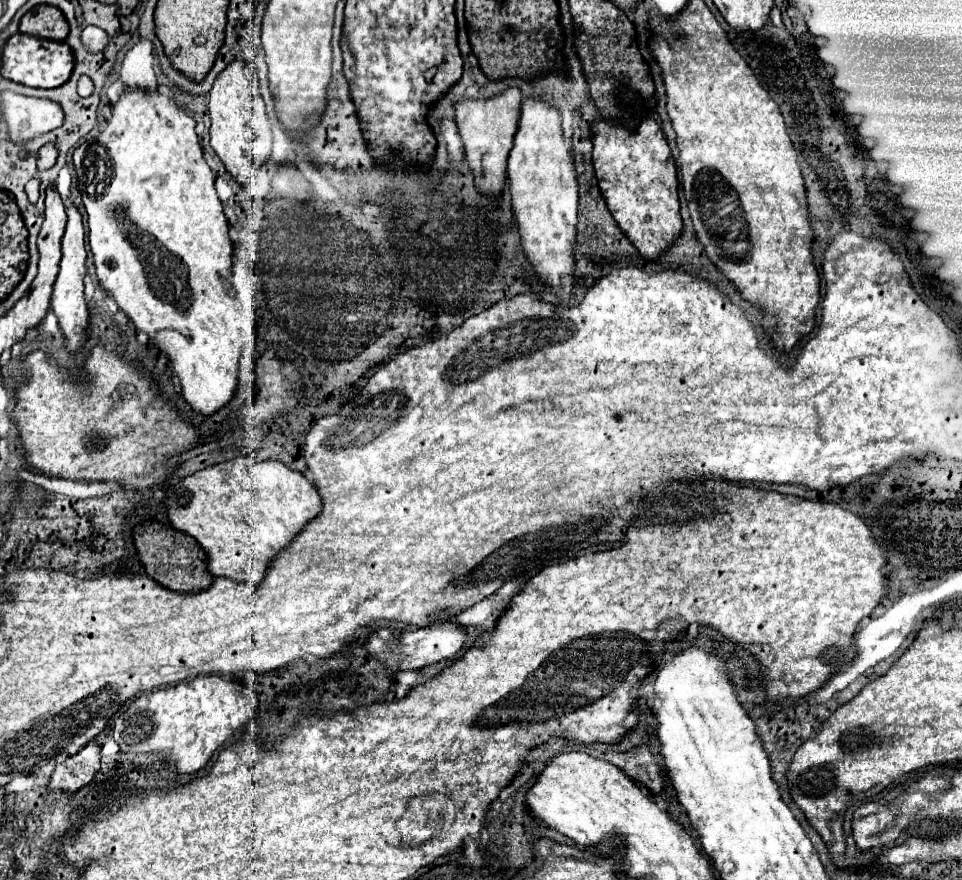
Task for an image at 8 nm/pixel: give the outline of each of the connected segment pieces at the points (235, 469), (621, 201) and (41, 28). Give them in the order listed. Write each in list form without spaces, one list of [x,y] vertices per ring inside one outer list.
[[[234,458],[210,466],[168,486],[164,504],[170,524],[190,534],[208,554],[208,570],[234,582],[258,588],[272,558],[286,550],[304,526],[322,512],[318,490],[278,460],[252,462]]]
[[[644,116],[636,132],[612,120],[598,120],[592,144],[594,170],[608,210],[636,250],[646,260],[658,260],[682,234],[678,174],[664,134],[652,116]]]
[[[42,4],[22,16],[20,32],[62,42],[68,36],[68,22],[58,8]]]

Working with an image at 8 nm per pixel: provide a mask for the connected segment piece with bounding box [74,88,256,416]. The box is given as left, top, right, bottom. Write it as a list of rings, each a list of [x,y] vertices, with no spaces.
[[[124,90],[120,100],[112,108],[112,120],[108,122],[106,130],[96,136],[94,142],[82,142],[74,150],[74,170],[78,174],[78,190],[82,194],[82,202],[88,214],[88,228],[90,228],[90,250],[94,254],[96,276],[100,286],[116,300],[118,308],[134,322],[134,326],[148,334],[154,346],[168,358],[174,376],[180,380],[184,400],[202,416],[212,416],[220,408],[224,408],[236,392],[238,374],[240,374],[240,358],[244,352],[252,354],[256,348],[256,314],[254,308],[244,308],[236,298],[232,298],[232,240],[228,236],[228,222],[222,212],[222,202],[218,200],[214,188],[214,176],[210,166],[204,160],[198,136],[196,136],[196,120],[186,116],[172,98],[160,92],[148,90]]]

